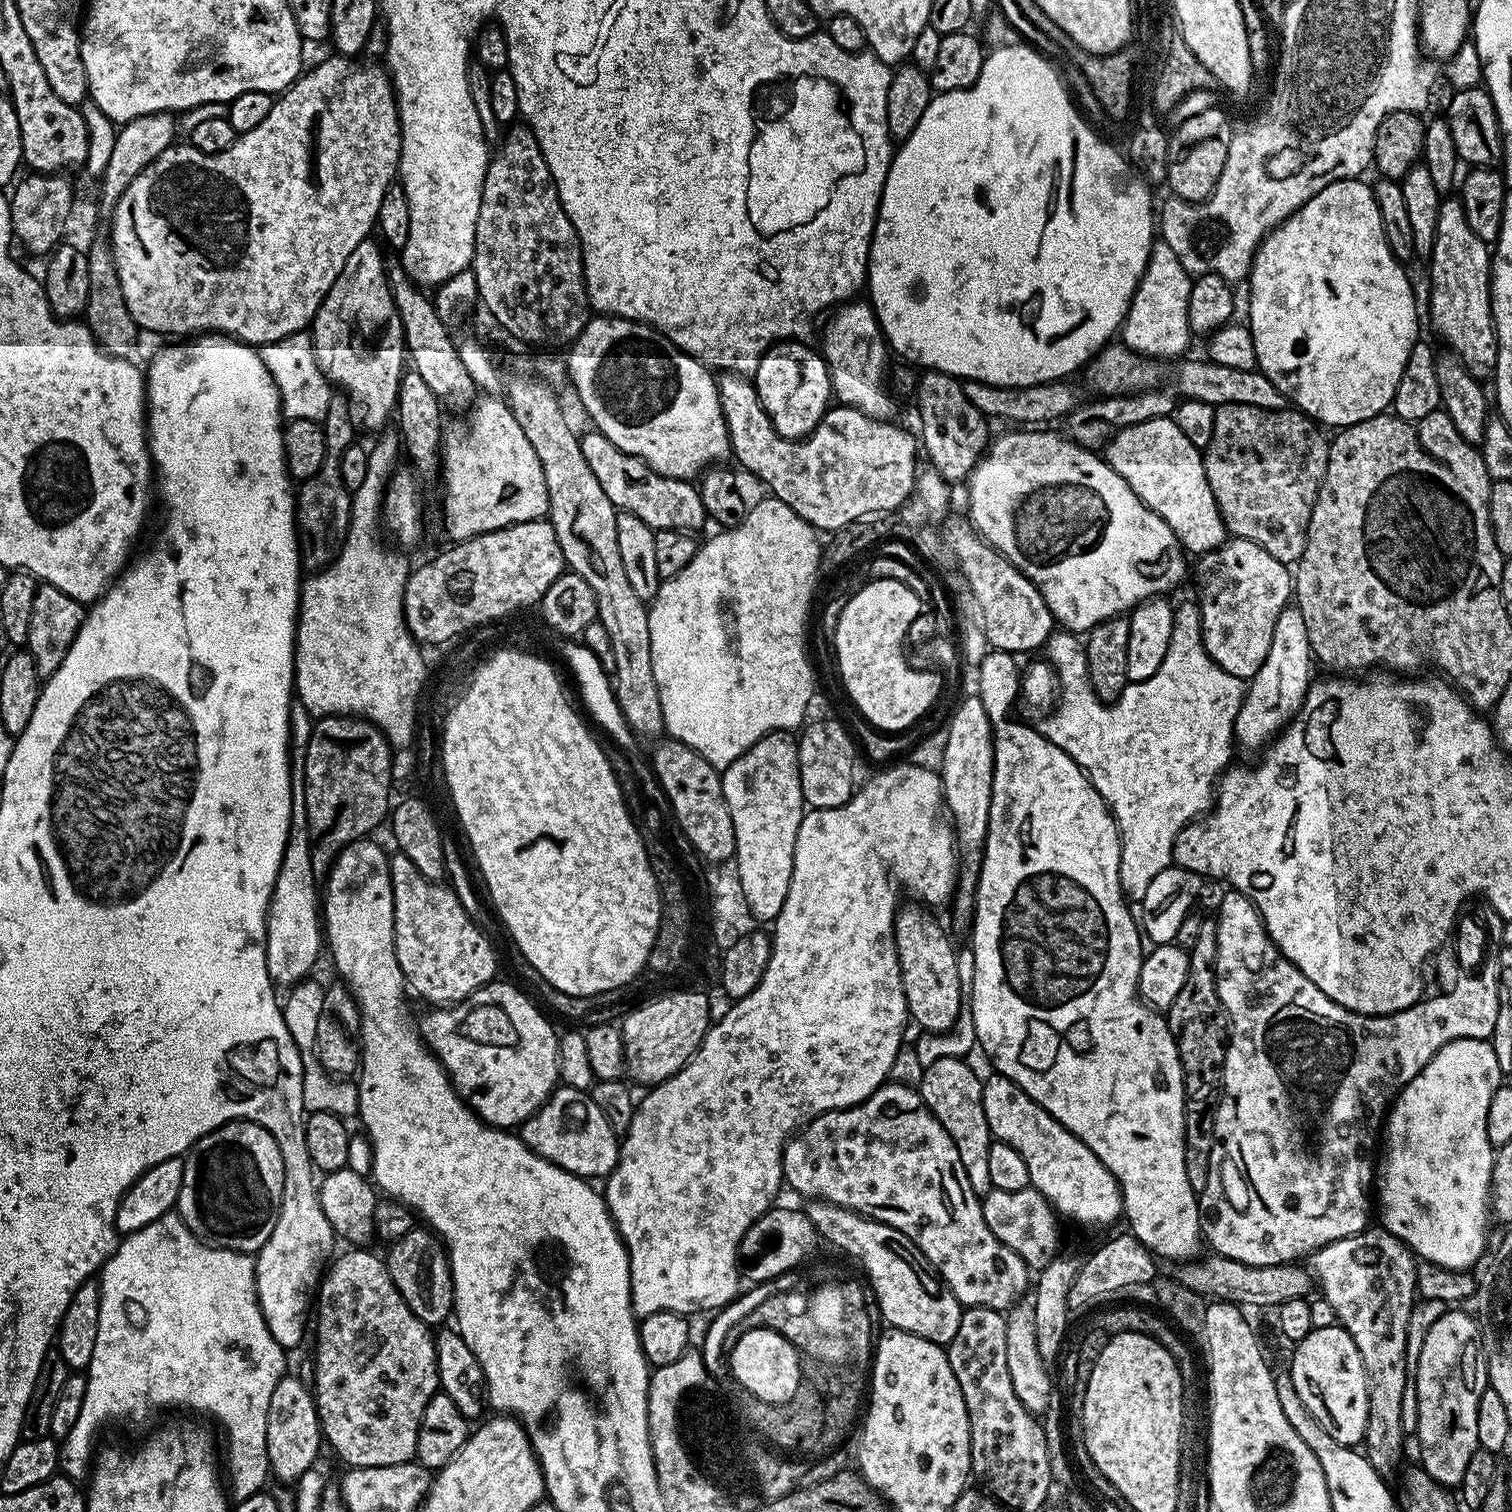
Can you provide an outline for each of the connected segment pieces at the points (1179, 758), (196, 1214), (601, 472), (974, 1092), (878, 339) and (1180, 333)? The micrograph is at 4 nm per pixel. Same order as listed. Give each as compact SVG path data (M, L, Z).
M1195 599L1175 605L1170 650L1166 650L1162 666L1150 678L1128 683L1117 700L1105 702L1094 694L1086 654L1077 633L1053 631L1042 652L1048 655L1047 663L1056 674L1058 699L1043 717L1045 720L1039 722L1039 732L1074 760L1107 802L1120 831L1120 891L1129 901L1142 900L1150 882L1173 863L1172 847L1176 845L1177 834L1214 803L1218 777L1229 767L1228 759L1234 749L1236 719L1244 701L1246 681L1226 674L1204 649L1200 606Z
M232 1120L191 1145L184 1160L178 1215L200 1240L255 1254L274 1234L283 1181L284 1163L275 1138L254 1122Z
M588 430L580 436L582 458L590 462L598 486L606 490L606 498L621 512L629 512L639 518L643 524L649 524L654 530L681 528L683 532L695 533L696 528L706 524L706 513L702 506L700 489L695 483L658 474L636 456L626 454L610 442L600 432Z
M943 1057L932 1066L924 1069L918 1091L924 1105L942 1122L942 1126L950 1134L954 1146L958 1146L958 1158L962 1158L962 1167L966 1169L966 1178L970 1178L970 1186L976 1195L983 1198L992 1191L990 1182L990 1146L994 1142L992 1131L988 1129L986 1114L982 1110L981 1077L976 1077L974 1069L968 1065L967 1059Z
M848 302L837 307L831 313L832 321L824 328L824 337L818 343L819 351L822 353L826 363L828 363L828 373L832 379L832 391L835 399L841 405L849 408L856 408L862 414L866 414L875 420L891 421L896 412L897 397L884 385L884 375L888 372L888 356L890 349L885 341L884 334L880 330L880 323L876 321L876 314L872 311L872 305L868 302L856 304Z
M1163 242L1153 243L1146 270L1136 287L1136 293L1132 295L1132 305L1128 307L1128 315L1124 318L1122 325L1122 343L1124 347L1131 348L1133 352L1149 358L1165 358L1164 356L1176 356L1180 358L1185 355L1184 347L1188 344L1190 333L1188 331L1188 299L1192 289L1193 277L1178 262L1174 250Z

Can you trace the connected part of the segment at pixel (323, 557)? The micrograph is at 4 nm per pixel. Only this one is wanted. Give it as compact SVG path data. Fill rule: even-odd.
M333 395L329 410L322 421L326 454L318 474L299 485L296 497L296 534L300 549L300 563L308 570L323 570L332 563L340 552L348 533L348 523L352 517L352 498L348 487L342 482L340 459L354 443L352 415L348 413L348 401L343 395Z

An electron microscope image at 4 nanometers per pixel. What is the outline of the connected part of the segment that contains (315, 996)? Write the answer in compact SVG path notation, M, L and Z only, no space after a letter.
M305 978L289 989L288 998L281 1005L280 1022L285 1033L294 1039L303 1064L302 1098L305 1113L333 1113L341 1118L355 1117L359 1111L359 1089L348 1080L336 1081L329 1076L316 1056L318 1017L325 998L325 985L313 978Z

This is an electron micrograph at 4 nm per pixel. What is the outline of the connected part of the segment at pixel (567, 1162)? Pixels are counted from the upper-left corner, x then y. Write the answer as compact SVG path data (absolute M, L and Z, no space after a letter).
M557 1086L552 1091L552 1095L548 1097L547 1102L529 1120L525 1120L523 1124L519 1125L518 1135L532 1152L538 1153L550 1163L557 1164L559 1168L575 1176L607 1178L620 1157L620 1140L611 1128L607 1113L592 1101L587 1091L567 1086Z

